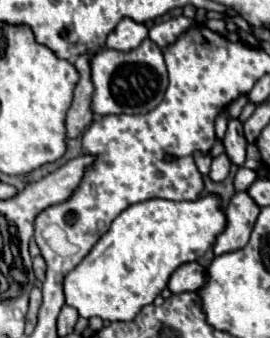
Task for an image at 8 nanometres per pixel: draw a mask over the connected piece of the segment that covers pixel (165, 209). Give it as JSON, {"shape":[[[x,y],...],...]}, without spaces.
{"shape":[[[218,194],[182,202],[150,198],[132,204],[114,218],[86,258],[68,272],[64,280],[66,304],[74,306],[84,318],[100,316],[108,322],[128,322],[146,304],[154,302],[180,264],[204,256],[224,228],[226,214]]]}

